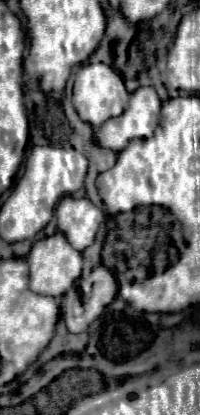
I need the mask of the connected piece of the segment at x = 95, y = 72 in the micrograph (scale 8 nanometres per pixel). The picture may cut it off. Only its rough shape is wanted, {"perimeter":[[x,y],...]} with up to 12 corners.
{"perimeter":[[110,65],[76,71],[72,105],[98,129],[130,93]]}

